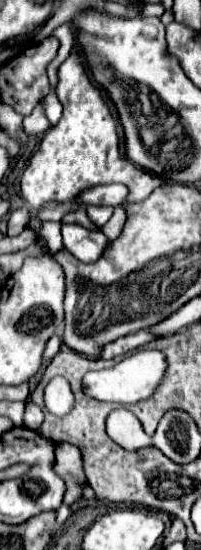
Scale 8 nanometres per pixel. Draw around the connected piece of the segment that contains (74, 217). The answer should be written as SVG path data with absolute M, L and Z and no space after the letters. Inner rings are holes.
M77 209L77 211L69 213L69 215L65 215L65 217L63 217L63 223L79 223L79 225L83 225L83 227L97 229L97 227L95 227L95 223L93 223L93 221L87 217L85 209Z

